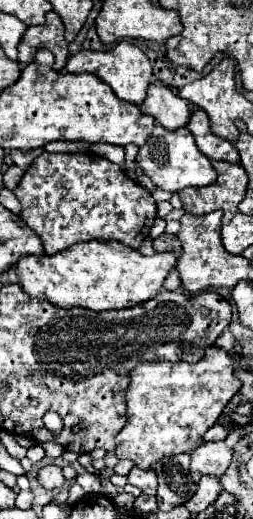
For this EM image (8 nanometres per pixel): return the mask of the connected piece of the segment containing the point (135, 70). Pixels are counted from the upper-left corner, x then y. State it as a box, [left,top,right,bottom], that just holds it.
[66,42,152,104]

